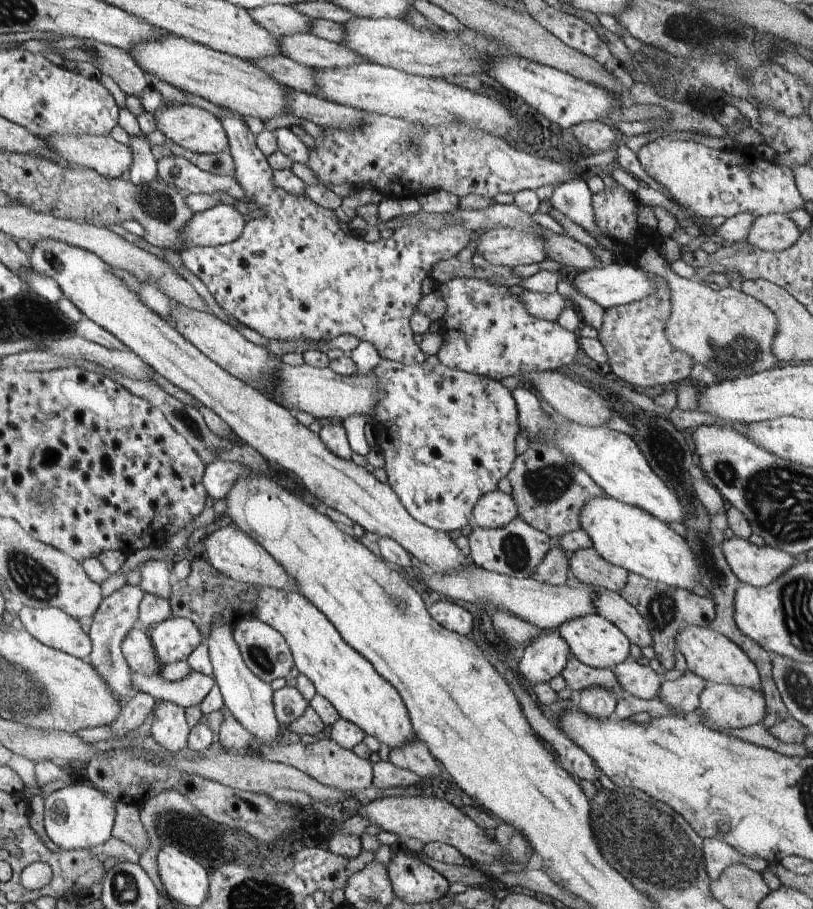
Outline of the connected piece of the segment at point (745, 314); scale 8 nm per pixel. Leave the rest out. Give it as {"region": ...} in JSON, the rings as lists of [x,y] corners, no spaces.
{"region":[[[651,244],[639,254],[636,264],[647,273],[655,274],[668,282],[671,312],[664,334],[672,348],[692,358],[693,366],[706,366],[716,374],[717,381],[722,382],[750,376],[779,365],[770,346],[778,330],[778,318],[760,300],[741,290],[734,290],[732,286],[712,290],[705,282],[677,276]]]}

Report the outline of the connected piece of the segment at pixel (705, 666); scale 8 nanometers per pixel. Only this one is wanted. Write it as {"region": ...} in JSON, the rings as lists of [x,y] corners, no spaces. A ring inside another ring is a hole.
{"region":[[[688,624],[684,628],[676,629],[674,638],[678,651],[686,660],[687,671],[696,674],[707,683],[719,682],[723,685],[750,687],[762,691],[759,670],[754,661],[750,660],[750,657],[732,640],[728,640],[710,626]]]}

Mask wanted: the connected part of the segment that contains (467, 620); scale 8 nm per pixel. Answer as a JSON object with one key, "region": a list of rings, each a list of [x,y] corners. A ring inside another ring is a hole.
{"region":[[[443,599],[441,602],[433,604],[428,612],[437,624],[447,630],[456,632],[456,634],[460,634],[460,636],[467,635],[474,628],[472,614],[466,608],[454,604],[454,602],[446,602]]]}

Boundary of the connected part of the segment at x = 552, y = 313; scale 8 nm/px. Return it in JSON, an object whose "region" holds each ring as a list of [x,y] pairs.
{"region":[[[524,290],[520,295],[520,300],[522,300],[526,312],[530,312],[536,318],[542,318],[551,322],[557,321],[565,306],[571,304],[558,292],[545,294]]]}

